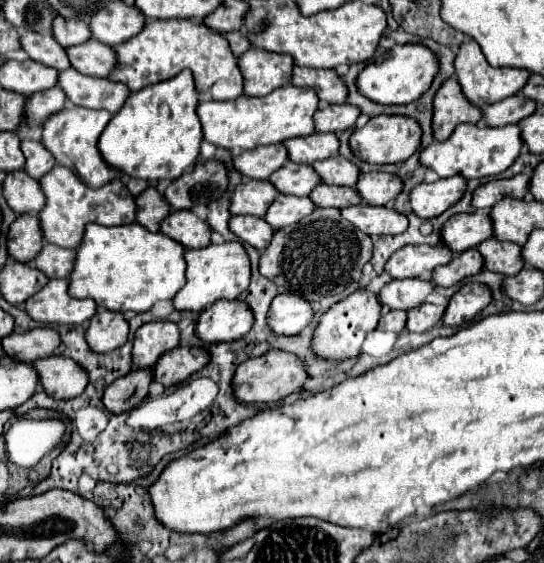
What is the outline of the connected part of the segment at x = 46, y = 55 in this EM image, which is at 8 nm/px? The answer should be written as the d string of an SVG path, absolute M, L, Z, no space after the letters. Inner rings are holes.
M25 32L25 34L21 36L21 44L23 44L23 50L25 50L25 52L31 56L31 60L35 60L35 62L41 62L41 64L45 64L45 66L57 68L59 72L71 68L67 50L65 50L51 34Z

